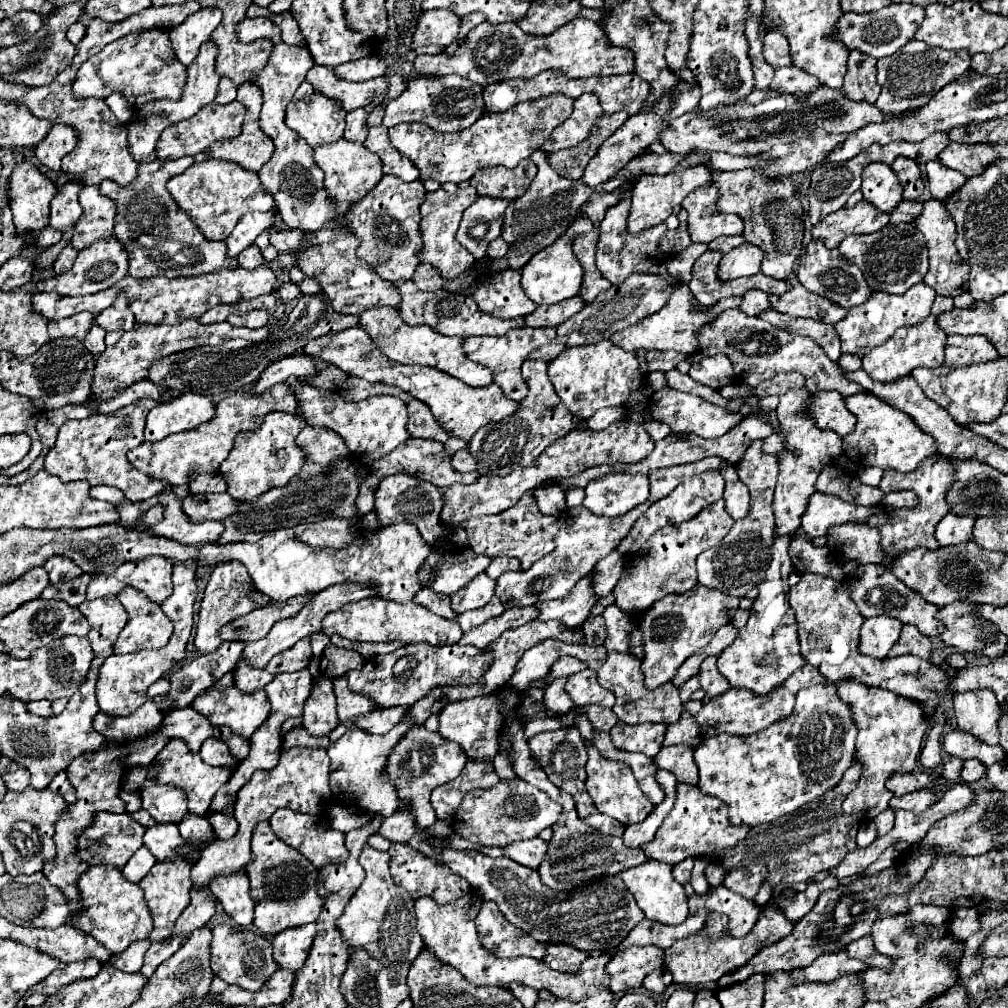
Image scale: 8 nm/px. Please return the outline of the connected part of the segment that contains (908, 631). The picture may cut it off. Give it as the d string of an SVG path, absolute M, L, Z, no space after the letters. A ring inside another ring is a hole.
M902 625L900 639L890 649L888 659L896 657L896 655L916 655L922 659L930 659L930 653L932 653L932 641L928 637L924 637L916 627Z

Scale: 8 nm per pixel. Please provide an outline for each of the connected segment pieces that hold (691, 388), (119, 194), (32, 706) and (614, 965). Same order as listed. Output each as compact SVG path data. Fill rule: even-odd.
M676 369L668 371L668 373L666 373L666 379L668 379L668 385L670 385L670 387L702 397L702 399L706 399L706 401L710 401L710 403L716 403L716 405L722 405L722 407L726 407L726 405L732 403L732 399L720 399L720 397L718 397L718 391L714 391L714 389L710 389L710 387L706 387L706 385L695 382L688 375L680 375Z
M180 157L174 161L156 159L150 163L140 163L136 179L126 187L120 187L116 181L110 181L110 179L100 183L102 195L112 197L118 205L114 235L116 239L120 239L120 243L128 251L128 263L130 263L132 277L142 279L142 277L152 277L152 275L166 275L174 279L174 277L204 275L216 269L238 267L238 259L228 255L226 243L206 239L198 231L190 215L176 205L176 201L166 189L168 179L172 175L178 175L192 163L194 163L192 157ZM170 239L176 241L180 247L180 251L174 255L170 255Z
M30 701L26 709L32 715L40 715L40 717L48 717L50 715L50 703L48 701Z
M630 947L612 957L604 967L608 973L608 989L612 993L624 993L642 985L642 979L662 967L664 951L660 947Z

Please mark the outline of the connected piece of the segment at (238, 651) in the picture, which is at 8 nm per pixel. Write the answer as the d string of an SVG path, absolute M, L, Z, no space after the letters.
M224 641L212 655L200 655L188 665L182 665L178 671L172 671L168 691L172 703L166 703L166 707L188 707L194 697L214 685L224 673L234 669L242 657L244 645L246 643L242 641Z

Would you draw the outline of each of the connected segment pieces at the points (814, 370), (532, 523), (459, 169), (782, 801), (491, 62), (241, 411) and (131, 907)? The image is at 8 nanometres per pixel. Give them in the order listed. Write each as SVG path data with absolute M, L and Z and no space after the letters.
M728 309L724 313L718 315L718 319L714 319L710 325L704 325L704 329L698 335L698 343L704 355L718 355L724 353L730 357L732 365L734 365L734 375L738 381L750 381L750 387L758 387L762 381L768 381L772 377L776 377L778 373L786 373L786 371L798 371L806 377L806 385L808 391L816 393L816 391L838 391L844 397L856 395L856 393L868 393L864 387L858 387L856 383L852 383L842 369L838 367L838 363L830 361L824 353L824 349L814 343L808 337L790 333L790 331L782 331L772 327L770 323L762 321L760 317L748 317L744 315L740 309Z
M528 493L514 507L498 515L482 515L466 521L464 529L468 533L470 547L476 553L482 553L488 557L498 557L498 555L518 557L522 561L522 571L528 571L532 561L538 561L540 557L544 557L554 549L554 535L558 527L556 523L558 523L556 517L548 517L538 511L538 505L532 493Z
M550 95L536 101L524 101L504 113L484 113L464 133L440 133L432 127L426 127L424 123L402 123L390 127L390 141L420 169L422 181L436 179L440 183L460 183L470 179L480 167L504 165L512 169L520 159L530 157L544 145L554 127L570 117L572 103L574 101L566 95Z
M826 683L826 687L808 687L796 695L796 705L788 719L778 719L764 731L752 733L748 737L726 733L706 737L700 747L694 749L694 761L700 769L698 787L702 793L718 797L730 805L728 819L734 825L770 823L782 815L794 813L802 805L832 789L854 761L854 741L856 725L852 723L850 707L836 695L836 687L832 687L832 683Z
M572 19L550 35L528 35L516 23L480 23L468 33L468 41L456 53L418 55L414 69L420 75L448 75L456 73L482 87L506 79L530 79L542 71L556 69L568 79L584 79L592 75L620 75L634 71L634 55L624 47L614 47L604 39L604 31L594 21Z
M280 383L272 389L268 389L264 395L252 395L252 393L236 393L232 397L222 399L216 403L216 417L210 421L182 433L168 435L160 441L144 441L138 447L128 451L128 461L134 463L136 469L144 471L146 475L166 481L170 485L188 485L196 475L200 473L216 473L220 463L228 457L228 451L232 449L234 437L238 431L254 431L264 419L268 411L284 411L284 413L294 413L296 401L292 393L288 391L286 383Z
M100 865L88 867L88 871L78 877L78 891L84 907L76 917L72 917L72 925L100 941L108 951L112 951L112 955L126 951L132 941L146 939L152 933L152 915L144 901L144 893L138 883L126 881L118 869Z

